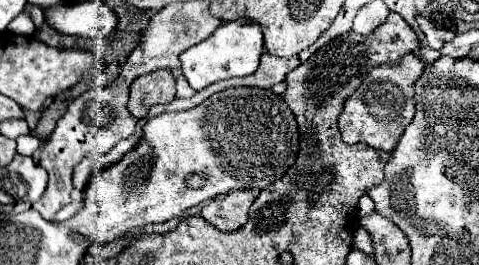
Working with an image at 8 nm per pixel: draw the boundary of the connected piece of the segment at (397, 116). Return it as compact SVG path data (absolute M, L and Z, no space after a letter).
M405 54L399 64L381 64L367 72L367 78L359 84L359 88L347 98L343 112L339 114L339 130L347 144L369 144L371 148L391 152L405 132L407 124L415 114L413 100L413 84L423 74L425 64L415 54Z

